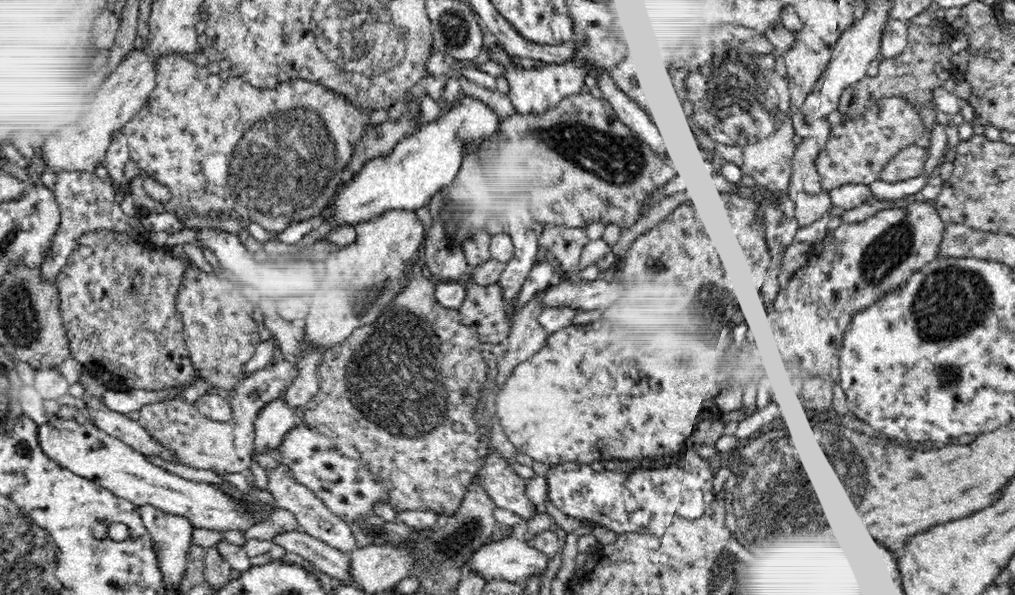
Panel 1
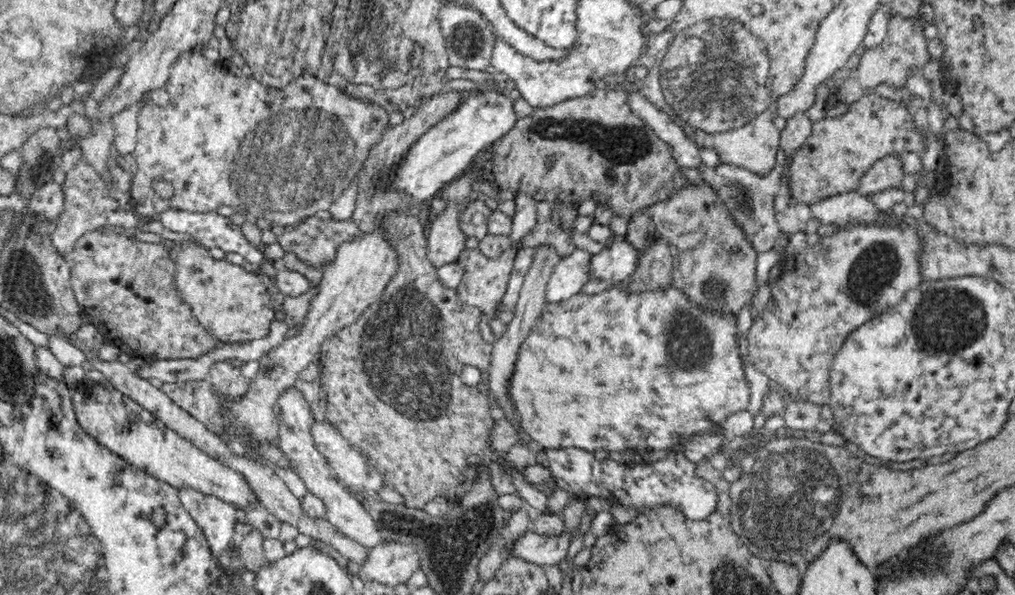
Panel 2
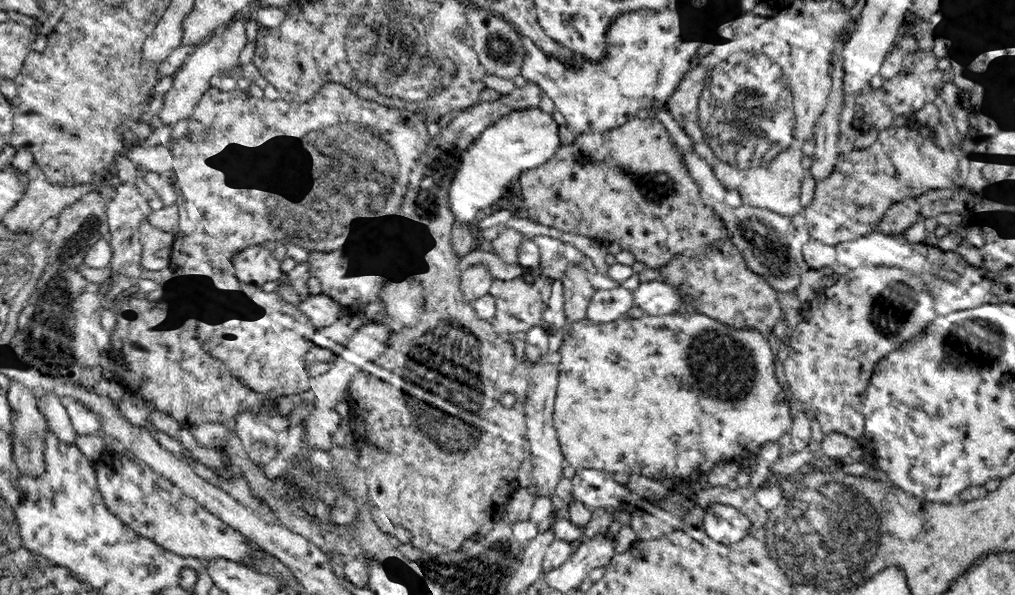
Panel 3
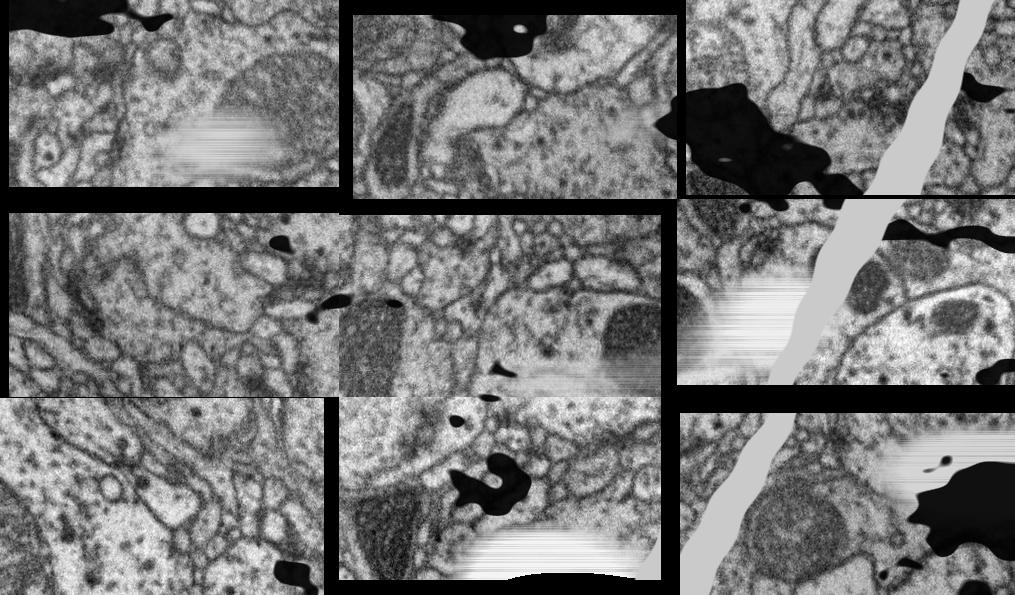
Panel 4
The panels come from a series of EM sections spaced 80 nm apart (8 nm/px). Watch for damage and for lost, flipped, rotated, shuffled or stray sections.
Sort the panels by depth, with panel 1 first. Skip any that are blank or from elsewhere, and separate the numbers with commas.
1, 2, 3, 4

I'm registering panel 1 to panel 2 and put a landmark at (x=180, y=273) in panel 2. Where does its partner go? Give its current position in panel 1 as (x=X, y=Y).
(x=172, y=288)

